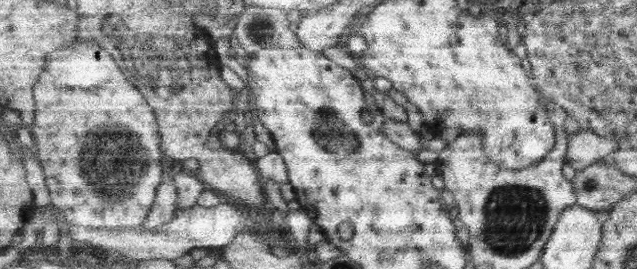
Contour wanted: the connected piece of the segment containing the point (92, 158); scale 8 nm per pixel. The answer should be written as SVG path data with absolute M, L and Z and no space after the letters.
M77 40L69 48L52 52L46 71L35 88L39 116L30 127L35 136L34 154L41 161L51 200L66 220L89 228L143 227L163 184L162 131L143 92L127 80L117 60L105 48Z

